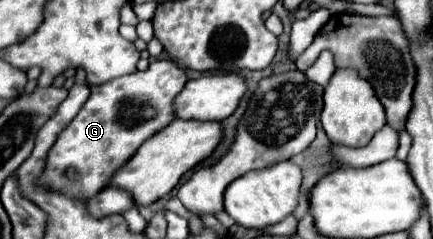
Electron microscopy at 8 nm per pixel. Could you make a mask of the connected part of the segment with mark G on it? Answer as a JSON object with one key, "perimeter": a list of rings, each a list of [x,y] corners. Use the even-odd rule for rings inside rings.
{"perimeter":[[[155,59],[145,71],[135,71],[113,79],[111,83],[91,87],[91,95],[85,105],[51,147],[47,169],[39,183],[45,187],[59,187],[59,191],[69,195],[83,195],[83,199],[89,199],[109,187],[113,175],[135,155],[135,149],[177,119],[173,101],[185,83],[187,73],[183,67],[171,59]],[[69,167],[79,173],[75,179],[65,175],[65,169]]]}

